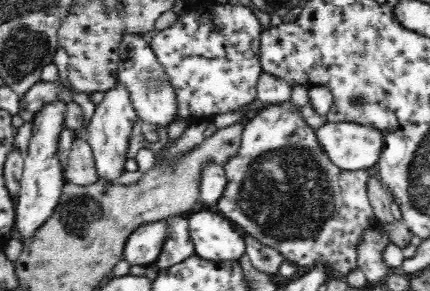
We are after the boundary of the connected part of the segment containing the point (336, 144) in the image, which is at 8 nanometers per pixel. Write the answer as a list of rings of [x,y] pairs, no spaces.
[[[326,122],[316,127],[321,153],[338,170],[373,172],[380,155],[380,134],[356,123]]]

